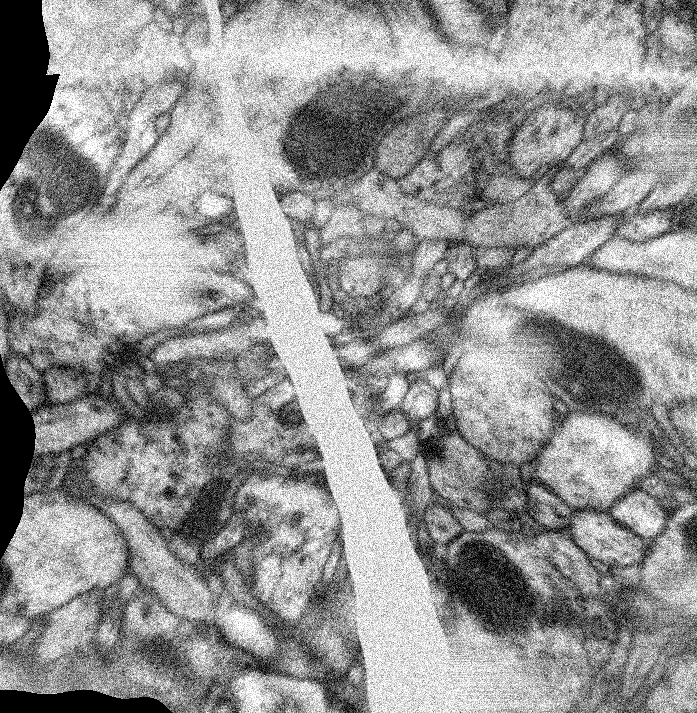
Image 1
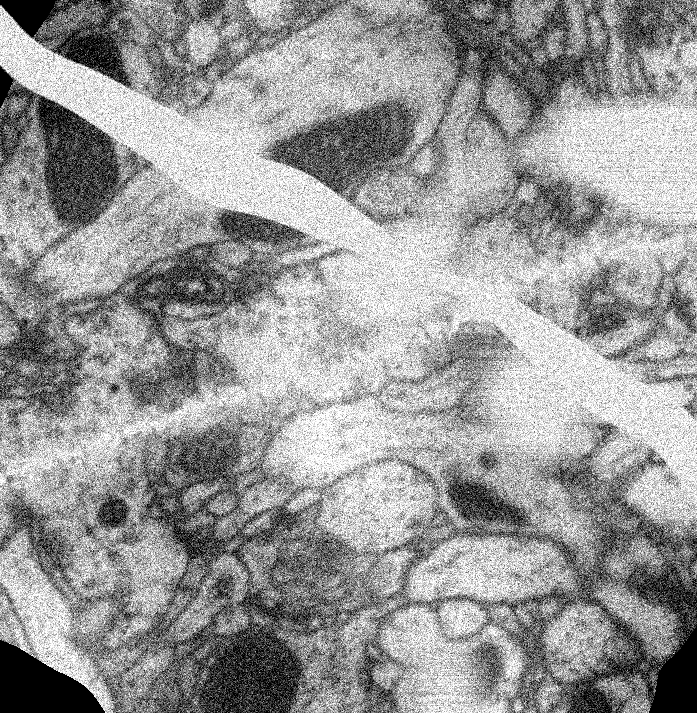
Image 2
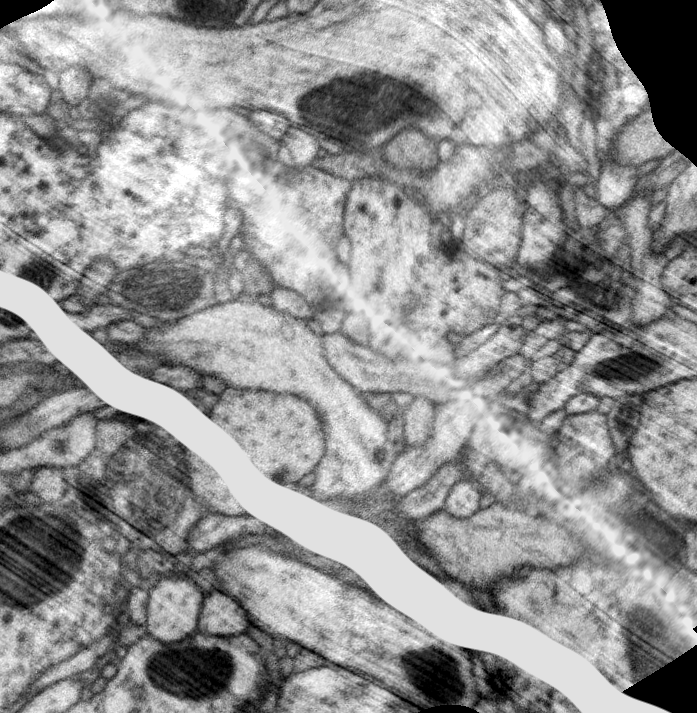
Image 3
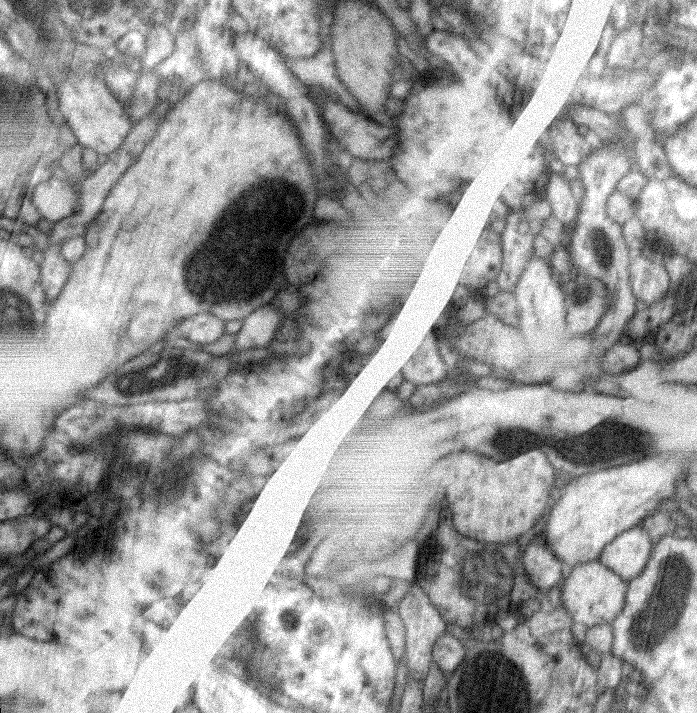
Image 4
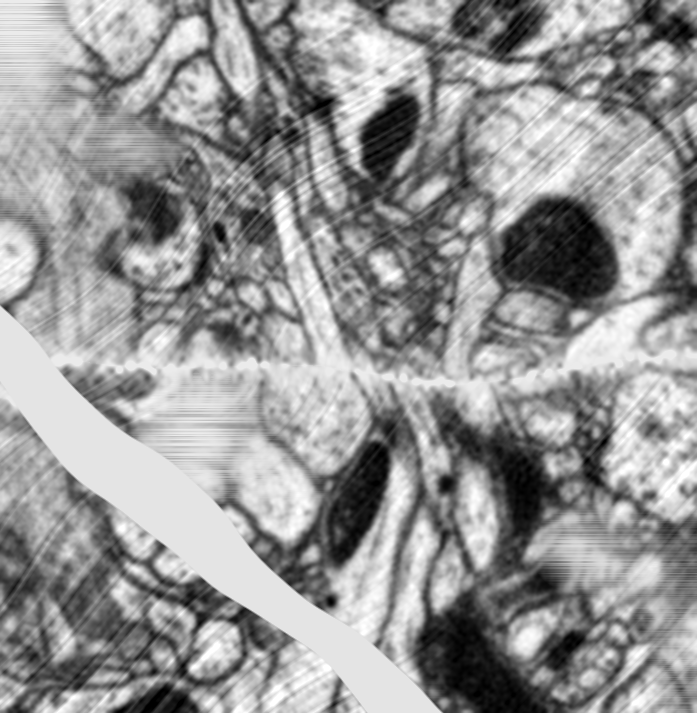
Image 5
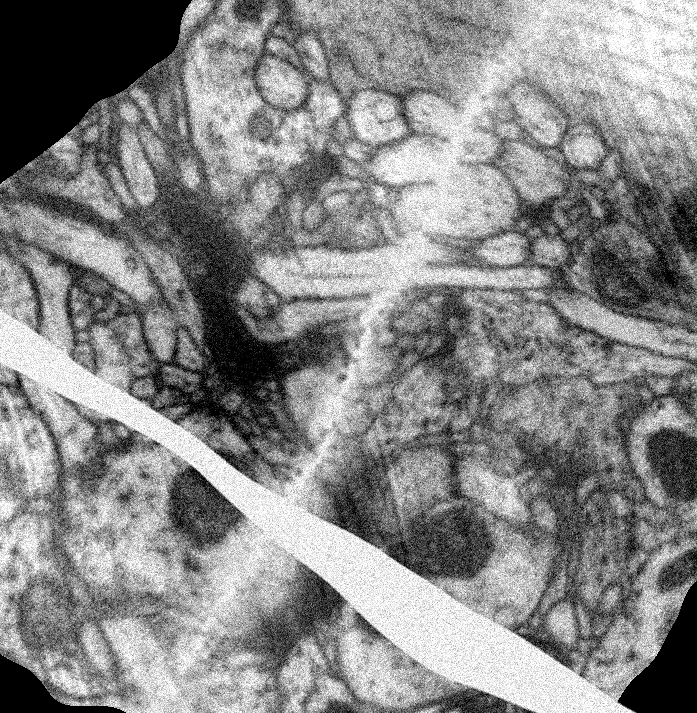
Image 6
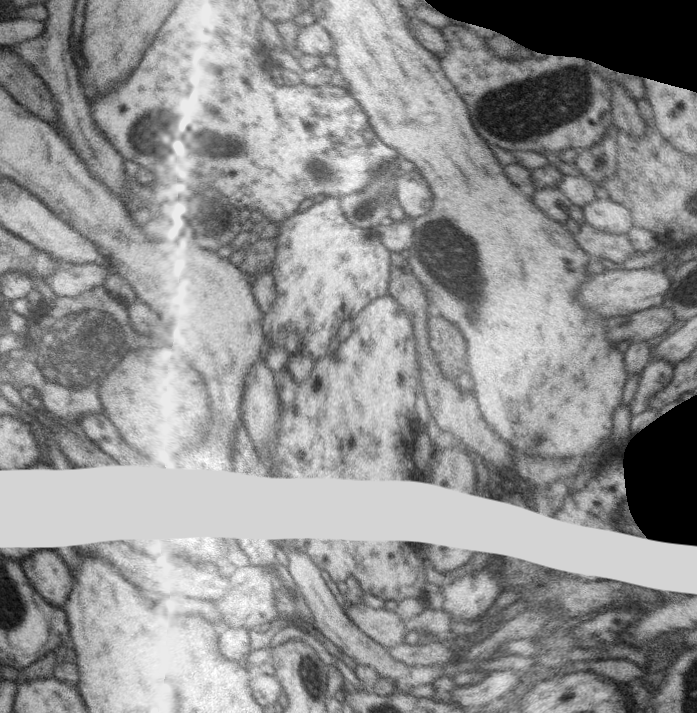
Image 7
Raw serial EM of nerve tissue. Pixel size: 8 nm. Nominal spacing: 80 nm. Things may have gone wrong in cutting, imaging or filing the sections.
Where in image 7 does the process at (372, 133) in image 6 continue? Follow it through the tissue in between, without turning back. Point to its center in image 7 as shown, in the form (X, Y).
(47, 575)

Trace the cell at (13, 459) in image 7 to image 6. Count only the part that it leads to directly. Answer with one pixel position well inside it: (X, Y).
(429, 114)

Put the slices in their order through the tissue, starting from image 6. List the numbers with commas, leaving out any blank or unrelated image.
6, 5, 1, 4, 2, 3, 7

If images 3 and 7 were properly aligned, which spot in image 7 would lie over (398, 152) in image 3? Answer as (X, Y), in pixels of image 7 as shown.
(434, 330)

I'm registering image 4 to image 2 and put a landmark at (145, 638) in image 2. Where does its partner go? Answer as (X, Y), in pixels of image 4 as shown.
(387, 708)

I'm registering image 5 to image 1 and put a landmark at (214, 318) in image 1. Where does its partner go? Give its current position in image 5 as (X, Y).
(351, 177)

